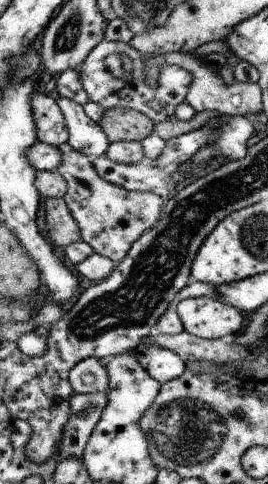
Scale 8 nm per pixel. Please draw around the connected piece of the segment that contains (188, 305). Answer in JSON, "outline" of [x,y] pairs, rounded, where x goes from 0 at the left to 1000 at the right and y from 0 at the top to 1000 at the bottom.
{"outline":[[[787,614],[694,616],[660,628],[653,643],[687,684],[743,698],[854,700],[907,674],[907,653],[884,634]]]}

